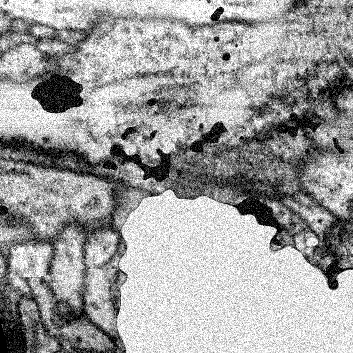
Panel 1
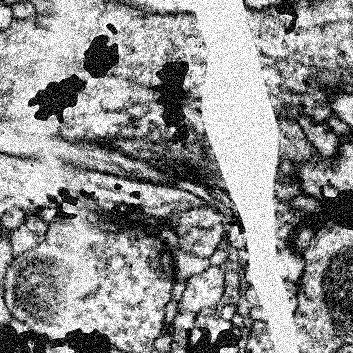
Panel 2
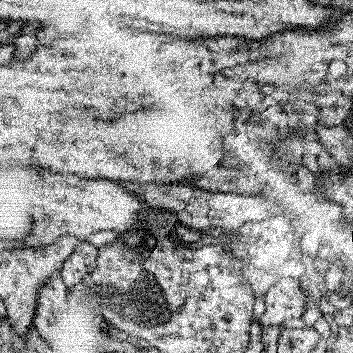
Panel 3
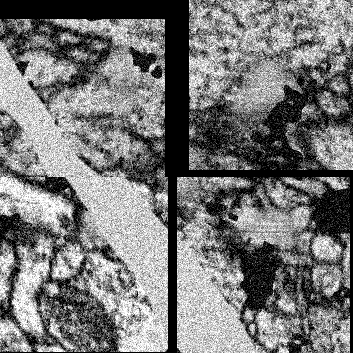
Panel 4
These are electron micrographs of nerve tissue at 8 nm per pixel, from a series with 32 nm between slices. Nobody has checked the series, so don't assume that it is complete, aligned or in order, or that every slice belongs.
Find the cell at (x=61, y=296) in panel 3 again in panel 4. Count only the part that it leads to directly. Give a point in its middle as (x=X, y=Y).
(x=35, y=256)

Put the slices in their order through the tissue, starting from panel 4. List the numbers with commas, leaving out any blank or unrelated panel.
4, 1, 2, 3

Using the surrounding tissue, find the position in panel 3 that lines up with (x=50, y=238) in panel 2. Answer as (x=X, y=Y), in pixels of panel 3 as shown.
(x=100, y=263)

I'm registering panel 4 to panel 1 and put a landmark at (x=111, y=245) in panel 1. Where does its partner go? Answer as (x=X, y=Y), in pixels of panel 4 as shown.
(x=76, y=266)

